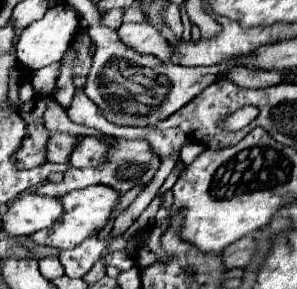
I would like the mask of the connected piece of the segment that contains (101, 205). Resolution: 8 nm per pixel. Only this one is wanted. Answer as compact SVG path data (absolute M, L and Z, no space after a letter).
M90 185L80 191L70 191L68 195L60 197L60 201L64 205L64 213L58 217L58 221L52 227L42 229L32 235L32 241L36 241L38 245L48 243L48 247L72 249L72 247L80 245L82 241L90 239L94 233L98 233L100 229L104 229L110 223L110 217L120 203L120 193L116 193L116 189L112 189L108 185Z

